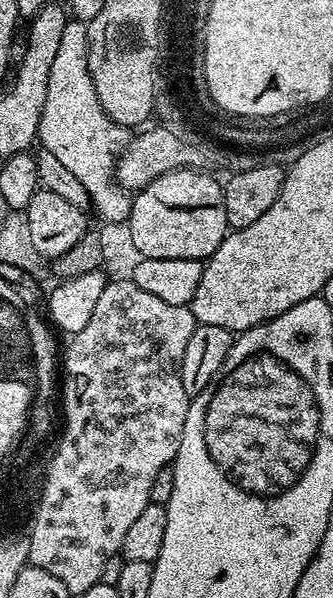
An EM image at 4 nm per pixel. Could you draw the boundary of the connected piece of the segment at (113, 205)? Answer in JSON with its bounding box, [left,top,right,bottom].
[37,18,133,225]

